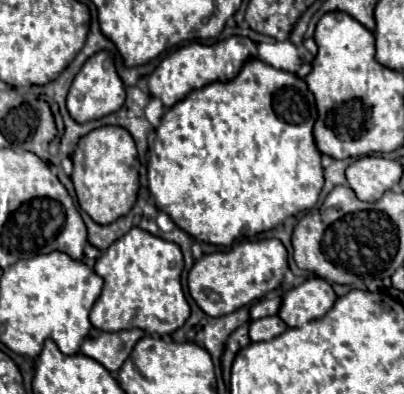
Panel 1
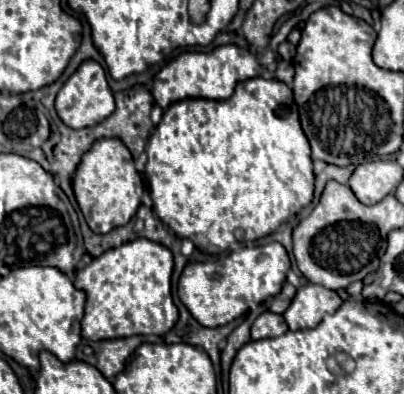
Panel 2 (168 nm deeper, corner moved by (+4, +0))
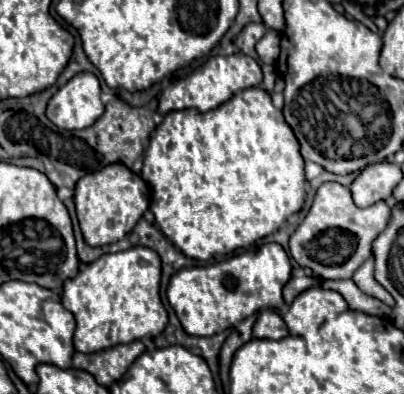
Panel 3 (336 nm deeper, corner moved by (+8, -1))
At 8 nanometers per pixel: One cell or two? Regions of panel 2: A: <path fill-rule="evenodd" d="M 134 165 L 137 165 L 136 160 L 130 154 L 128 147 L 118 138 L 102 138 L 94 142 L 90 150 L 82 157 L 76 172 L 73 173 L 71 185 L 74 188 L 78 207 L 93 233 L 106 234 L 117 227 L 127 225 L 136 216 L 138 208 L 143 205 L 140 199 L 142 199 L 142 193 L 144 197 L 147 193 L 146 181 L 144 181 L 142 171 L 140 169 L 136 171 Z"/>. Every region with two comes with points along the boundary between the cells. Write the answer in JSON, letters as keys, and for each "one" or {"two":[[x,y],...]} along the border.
{"A":"one"}

